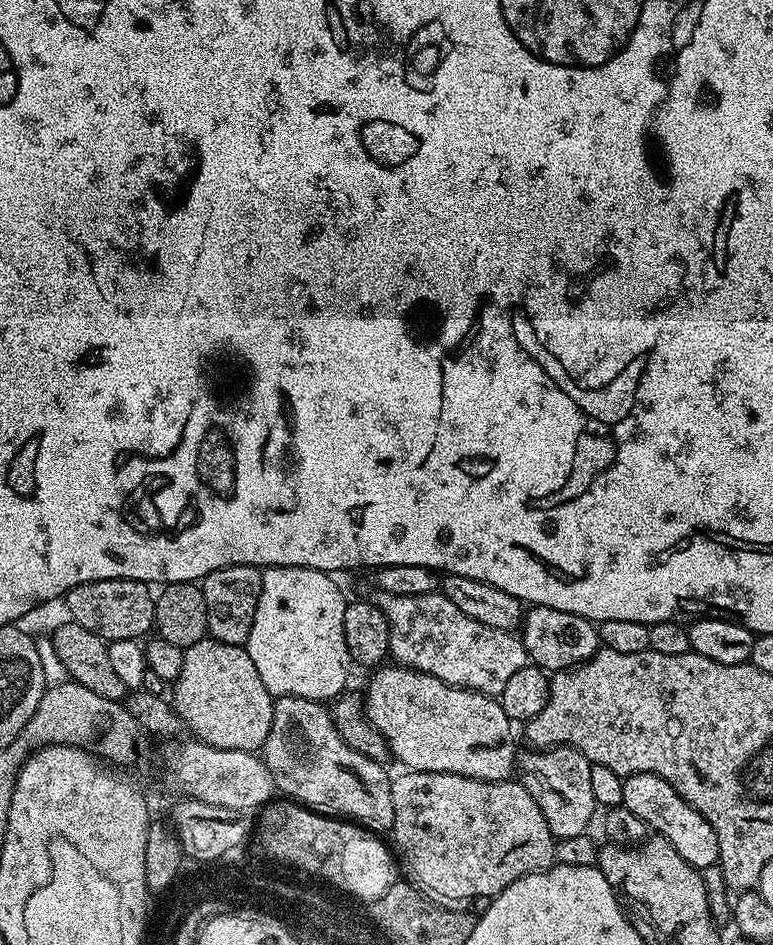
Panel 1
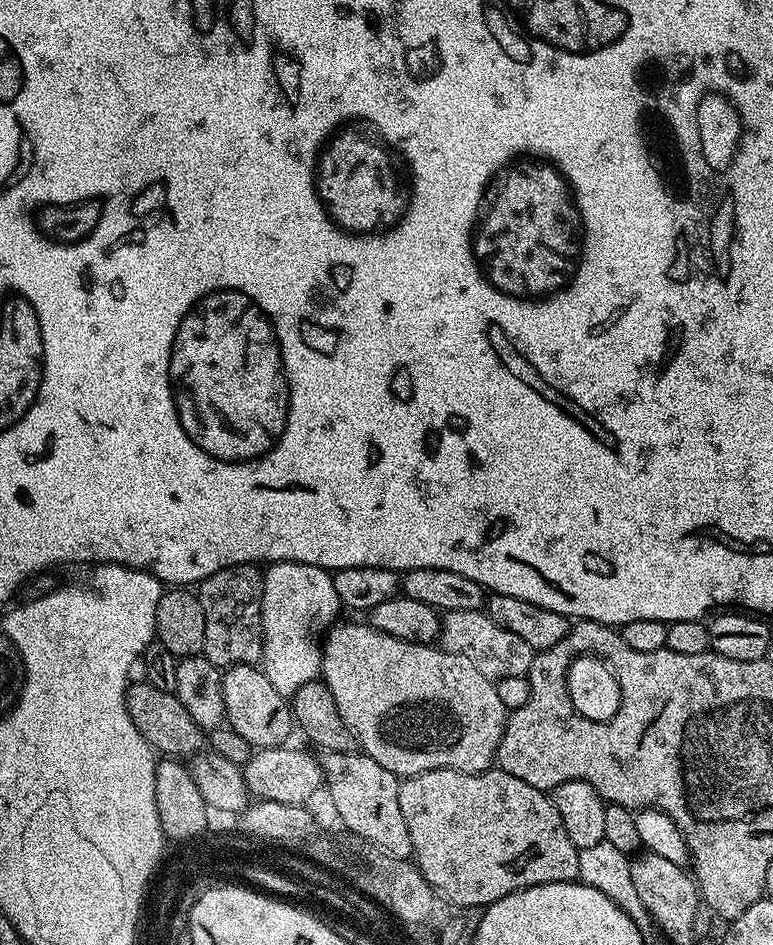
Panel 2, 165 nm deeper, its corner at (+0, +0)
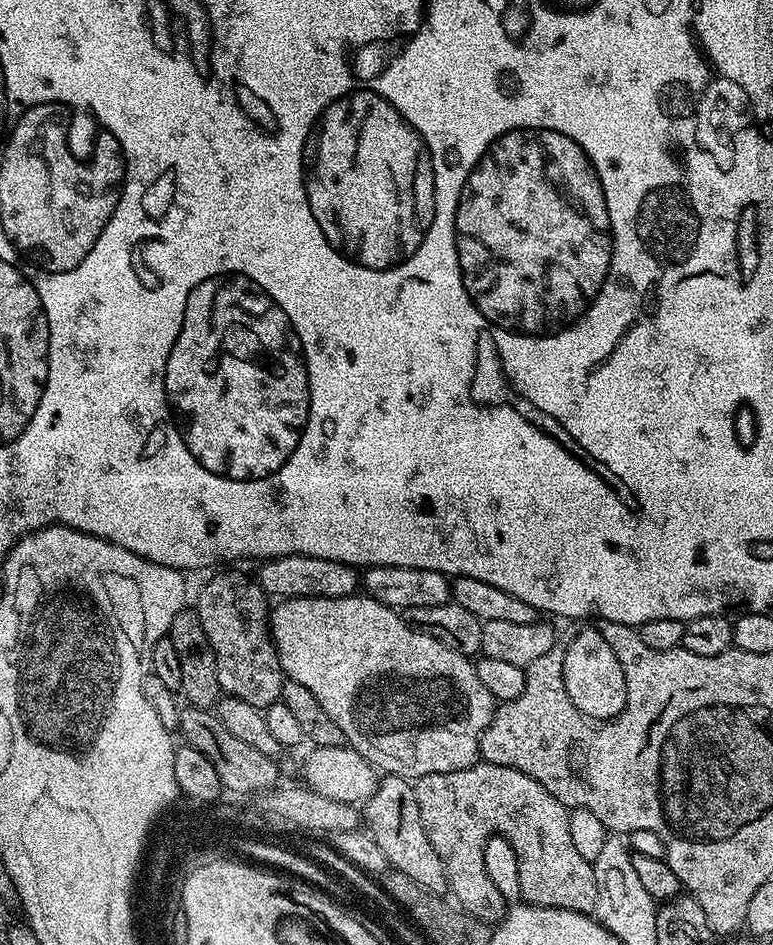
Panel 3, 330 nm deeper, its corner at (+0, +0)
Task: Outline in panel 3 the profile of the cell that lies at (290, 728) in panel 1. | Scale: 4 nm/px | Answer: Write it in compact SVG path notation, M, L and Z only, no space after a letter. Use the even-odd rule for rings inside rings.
M385 775L379 781L376 793L363 805L362 816L366 824L368 820L367 831L371 833L373 844L386 854L395 871L406 874L406 878L414 878L414 882L428 892L440 894L448 888L448 875L442 866L442 858L438 858L434 846L430 846L430 838L426 838L422 826L422 814L418 814L413 781L405 780L403 776Z

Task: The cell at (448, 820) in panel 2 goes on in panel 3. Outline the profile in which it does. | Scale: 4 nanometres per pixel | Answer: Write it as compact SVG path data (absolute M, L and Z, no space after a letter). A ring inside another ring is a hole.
M477 762L466 770L426 774L415 781L418 798L418 814L422 814L422 826L430 846L442 858L442 866L448 875L448 888L456 895L455 903L469 916L485 922L496 922L506 911L504 896L498 885L488 873L488 864L484 861L484 847L491 836L505 836L516 851L516 868L520 871L520 892L529 904L547 908L565 908L575 912L595 913L598 902L598 886L595 884L593 861L578 854L574 842L570 842L569 809L564 807L550 790L546 790L534 778L522 774L516 768L494 766Z

